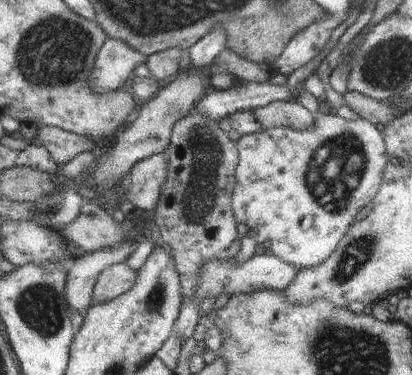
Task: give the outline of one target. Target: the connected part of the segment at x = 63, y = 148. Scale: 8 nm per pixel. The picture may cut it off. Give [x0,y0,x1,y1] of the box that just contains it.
[35,127,97,168]

